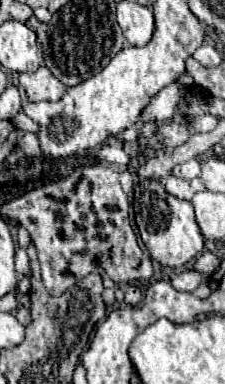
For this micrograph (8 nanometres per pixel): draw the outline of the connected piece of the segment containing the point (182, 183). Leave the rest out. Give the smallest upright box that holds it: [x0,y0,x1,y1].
[165,176,205,200]

